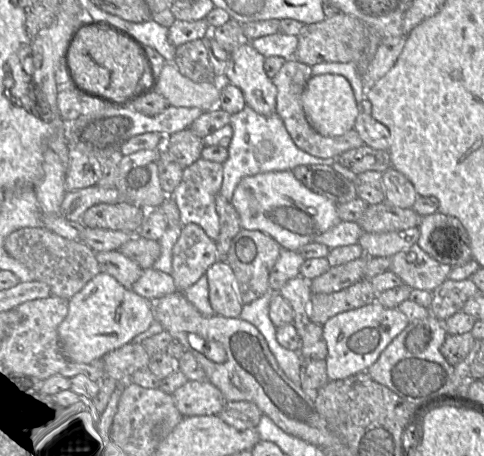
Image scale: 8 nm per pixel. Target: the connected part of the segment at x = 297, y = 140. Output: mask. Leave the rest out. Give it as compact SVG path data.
M293 59L286 61L279 72L272 78L272 82L277 89L275 112L282 119L295 145L318 158L337 157L350 149L363 146L364 142L355 129L351 129L341 136L327 137L319 134L311 127L302 107L302 94L312 76L311 66Z

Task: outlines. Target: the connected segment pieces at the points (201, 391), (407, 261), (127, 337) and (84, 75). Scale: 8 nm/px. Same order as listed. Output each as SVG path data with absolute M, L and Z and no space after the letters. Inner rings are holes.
M208 380L188 381L171 395L183 417L217 415L227 403L222 392Z
M417 244L392 256L390 271L412 289L433 291L440 286L452 267L428 255Z
M99 272L68 299L68 314L58 327L60 349L70 364L90 363L128 344L155 321L151 300L125 288L114 277Z
M99 26L83 28L67 47L67 69L78 87L101 97L120 98L136 94L151 83L151 71L137 45L112 30Z

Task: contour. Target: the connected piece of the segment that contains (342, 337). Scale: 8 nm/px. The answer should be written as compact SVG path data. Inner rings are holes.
M377 301L330 318L323 325L323 337L328 347L325 361L329 380L342 380L367 371L410 322L398 307L387 308Z

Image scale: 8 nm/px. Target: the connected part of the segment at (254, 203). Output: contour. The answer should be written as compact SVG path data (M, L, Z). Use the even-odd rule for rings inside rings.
M274 171L246 176L234 189L231 203L236 209L242 229L259 230L274 238L283 249L298 251L302 246L315 242L315 238L328 231L341 220L337 204L305 187L292 171Z

